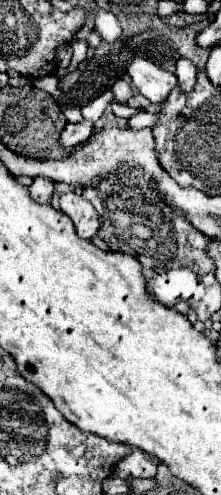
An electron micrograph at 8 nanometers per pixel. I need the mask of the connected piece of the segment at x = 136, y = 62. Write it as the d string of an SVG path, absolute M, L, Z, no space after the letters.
M132 53L126 63L126 73L130 75L136 89L152 103L166 101L170 91L176 87L176 77L162 67L154 65L140 53Z

